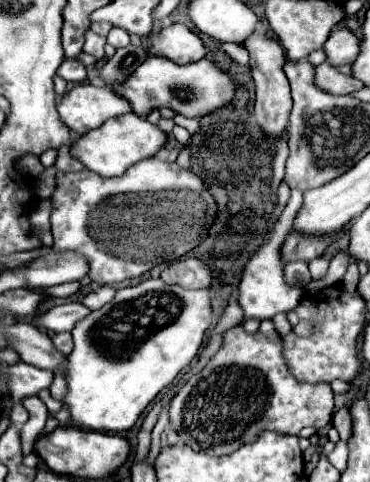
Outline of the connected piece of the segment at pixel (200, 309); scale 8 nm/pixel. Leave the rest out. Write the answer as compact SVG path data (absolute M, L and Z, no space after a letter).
M147 279L139 285L119 289L113 301L91 311L71 331L75 347L67 357L67 393L63 403L69 407L73 425L87 431L131 429L145 407L195 359L209 325L211 299L207 289L189 291L179 285L167 285L163 279Z

